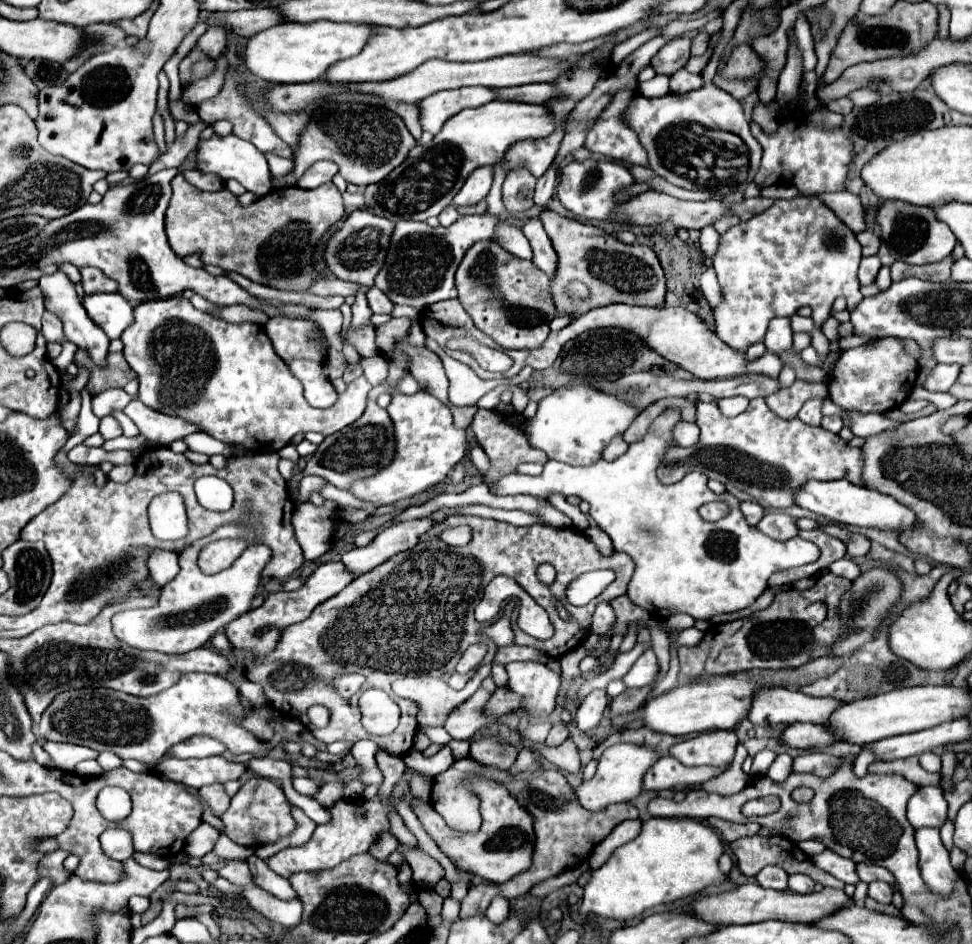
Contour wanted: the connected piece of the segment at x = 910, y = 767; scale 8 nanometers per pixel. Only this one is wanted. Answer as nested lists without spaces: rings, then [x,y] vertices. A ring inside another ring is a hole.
[[[907,758],[907,760],[893,761],[877,761],[868,768],[869,773],[879,774],[901,774],[905,776],[909,782],[917,784],[917,786],[925,786],[925,784],[939,784],[939,774],[931,774],[925,772],[919,764],[919,758]]]

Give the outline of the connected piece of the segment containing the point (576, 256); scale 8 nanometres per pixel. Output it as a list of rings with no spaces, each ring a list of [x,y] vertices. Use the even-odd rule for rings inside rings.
[[[549,208],[539,214],[543,226],[547,226],[547,234],[553,242],[553,248],[559,256],[557,272],[549,286],[551,298],[555,302],[555,310],[559,314],[579,316],[587,310],[605,306],[605,304],[637,304],[637,306],[663,306],[665,302],[665,274],[659,264],[657,254],[643,244],[623,244],[609,232],[599,226],[583,224],[571,218],[565,218]],[[571,280],[581,280],[589,290],[589,300],[571,300],[565,296],[565,286]]]

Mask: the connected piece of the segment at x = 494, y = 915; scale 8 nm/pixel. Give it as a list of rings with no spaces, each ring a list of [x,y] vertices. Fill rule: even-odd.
[[[493,898],[493,902],[491,902],[491,906],[487,908],[485,916],[487,916],[493,924],[505,922],[505,918],[509,916],[509,900],[505,900],[505,898]]]

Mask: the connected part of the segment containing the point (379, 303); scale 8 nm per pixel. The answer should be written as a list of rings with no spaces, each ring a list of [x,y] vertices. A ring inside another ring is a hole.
[[[375,286],[367,292],[367,300],[369,300],[369,308],[375,314],[391,314],[395,308],[395,304],[389,302],[389,298],[383,292],[379,292]]]

